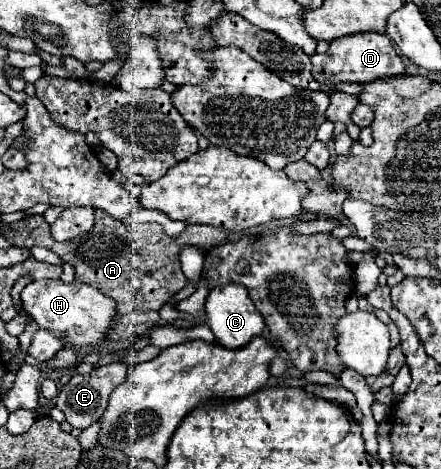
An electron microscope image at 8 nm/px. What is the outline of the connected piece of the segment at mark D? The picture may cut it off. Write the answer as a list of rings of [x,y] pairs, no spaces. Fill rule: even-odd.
[[[351,35],[351,39],[337,39],[331,43],[327,53],[315,53],[311,57],[313,77],[319,83],[329,87],[337,83],[371,83],[377,79],[389,79],[397,75],[405,75],[405,63],[393,49],[393,43],[387,35]]]

